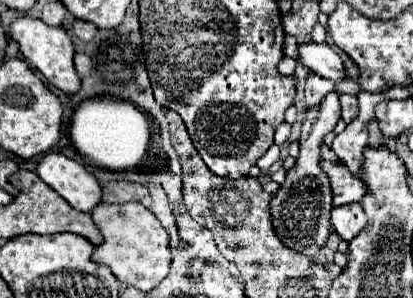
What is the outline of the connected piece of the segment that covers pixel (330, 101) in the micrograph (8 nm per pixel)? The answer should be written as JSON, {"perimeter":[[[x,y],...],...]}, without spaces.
{"perimeter":[[[331,92],[329,96],[325,96],[319,102],[319,106],[307,108],[303,128],[301,128],[301,154],[295,160],[295,166],[287,170],[285,182],[279,186],[279,190],[273,194],[269,202],[275,234],[283,236],[279,240],[287,248],[299,254],[305,254],[305,256],[315,256],[331,234],[331,222],[329,222],[329,214],[333,208],[331,206],[331,186],[329,186],[325,172],[319,166],[319,146],[323,142],[323,136],[331,132],[337,120],[341,118],[339,110],[341,108],[339,108],[337,92]]]}

